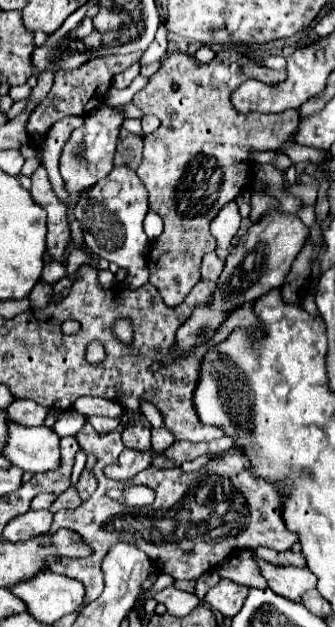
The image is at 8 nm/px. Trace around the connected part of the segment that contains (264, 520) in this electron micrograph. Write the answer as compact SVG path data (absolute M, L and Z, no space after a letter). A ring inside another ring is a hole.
M90 422L82 426L82 430L76 434L76 440L80 448L86 452L86 456L96 456L96 464L92 468L98 488L76 510L60 510L54 514L50 534L58 532L60 528L76 532L86 546L92 548L92 558L46 558L46 568L50 572L58 572L62 576L80 580L86 588L84 604L96 600L102 594L102 570L98 564L102 562L102 556L106 556L106 548L114 544L114 540L130 540L136 548L146 552L156 566L170 574L172 578L180 580L198 580L200 574L216 568L224 558L228 558L236 550L254 550L258 546L274 548L278 552L290 550L292 544L298 542L298 534L290 532L282 520L282 492L276 484L270 484L262 478L256 478L250 472L248 458L236 450L226 452L224 456L214 456L208 466L200 468L198 472L182 472L180 468L174 470L156 470L148 468L142 470L128 482L128 486L134 484L146 484L152 490L156 490L156 500L152 506L146 508L128 508L112 502L106 492L110 488L124 488L126 484L118 484L104 476L102 468L108 464L114 464L118 454L122 452L122 440L120 432L108 432L98 434ZM210 504L214 510L214 528L206 528L206 520L202 518L202 512L198 508ZM186 548L194 548L194 556L186 556Z

